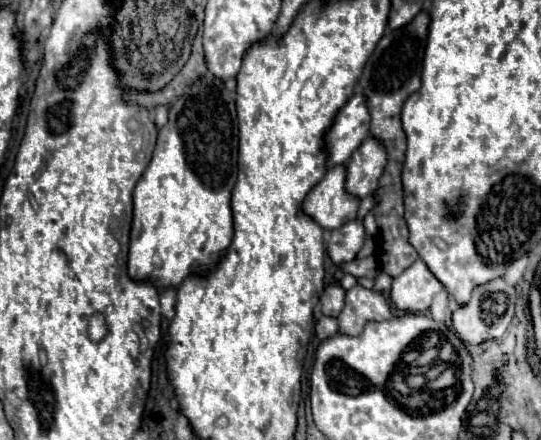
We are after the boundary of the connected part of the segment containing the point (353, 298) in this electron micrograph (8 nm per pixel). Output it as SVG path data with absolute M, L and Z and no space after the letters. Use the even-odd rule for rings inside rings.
M354 285L346 293L344 309L338 315L340 333L360 335L362 327L368 321L384 321L392 317L392 309L384 293L374 289L364 289L362 285Z

